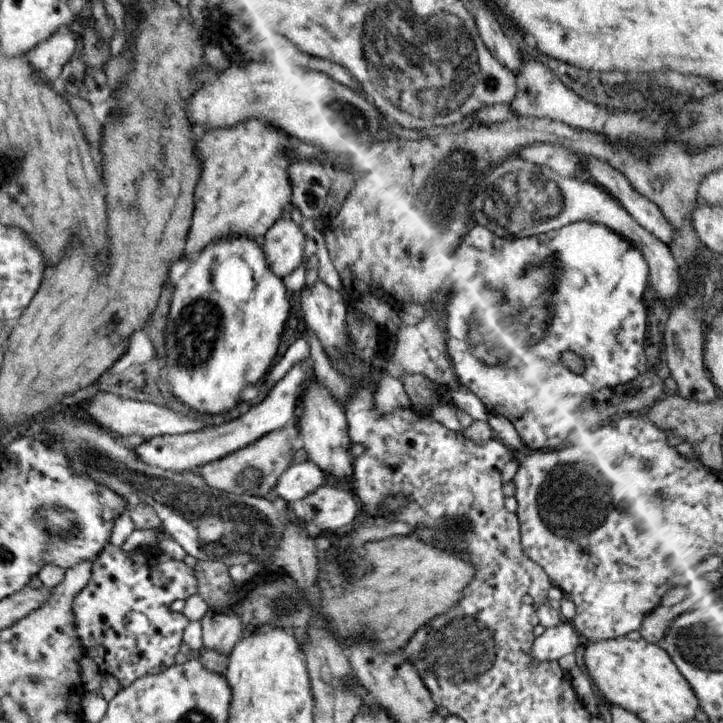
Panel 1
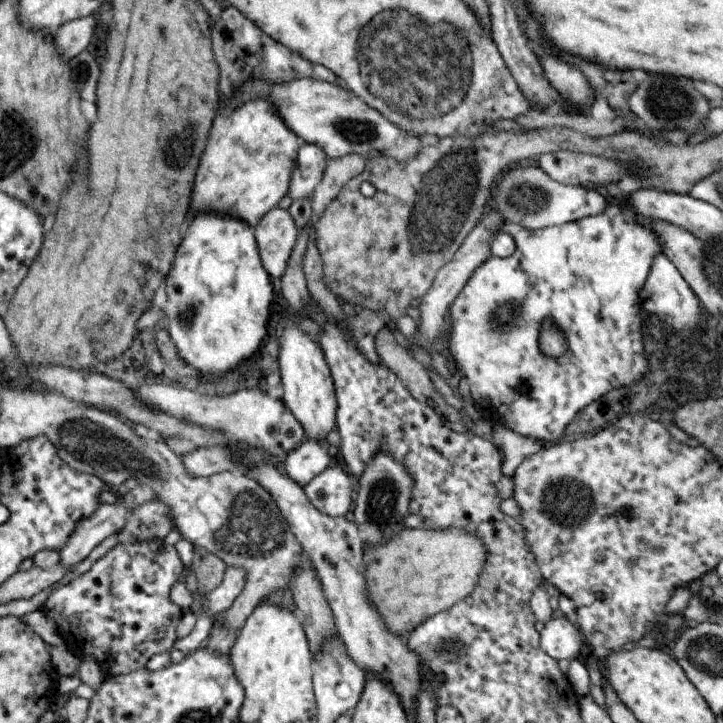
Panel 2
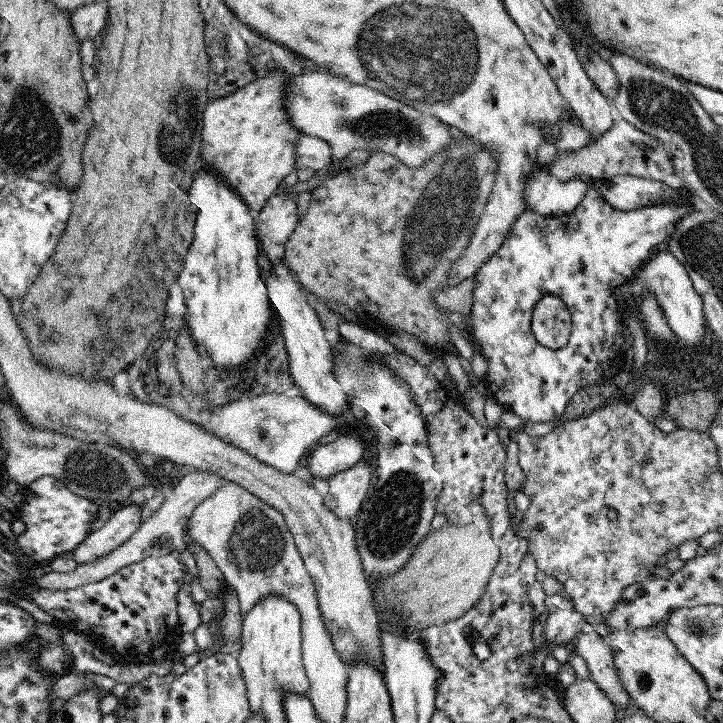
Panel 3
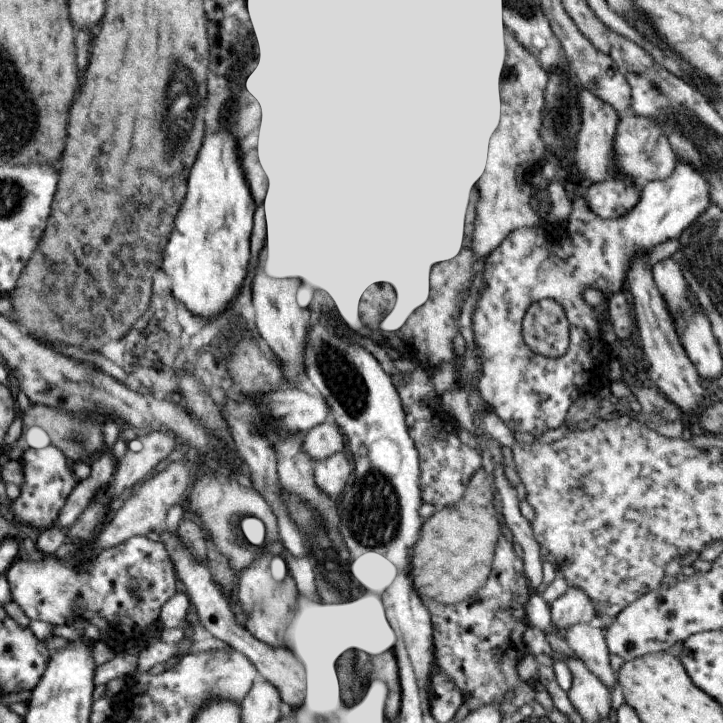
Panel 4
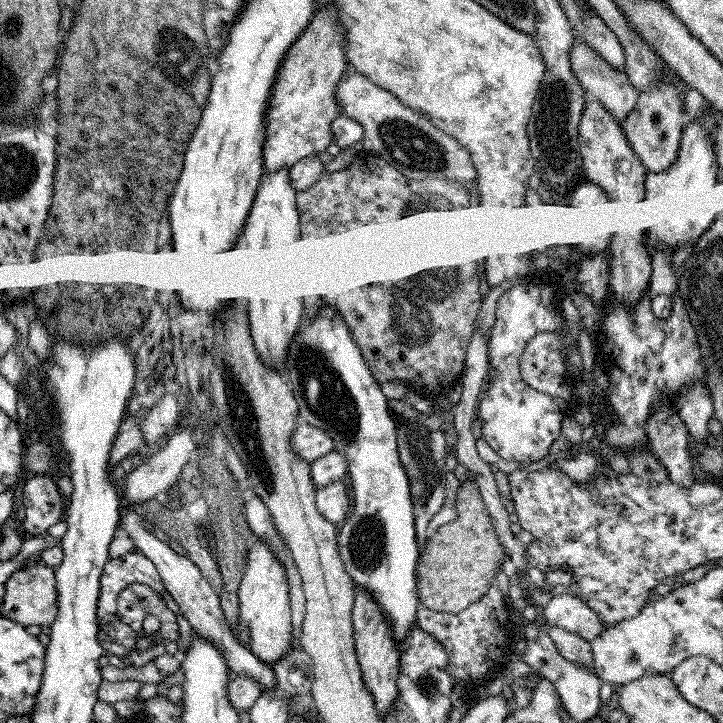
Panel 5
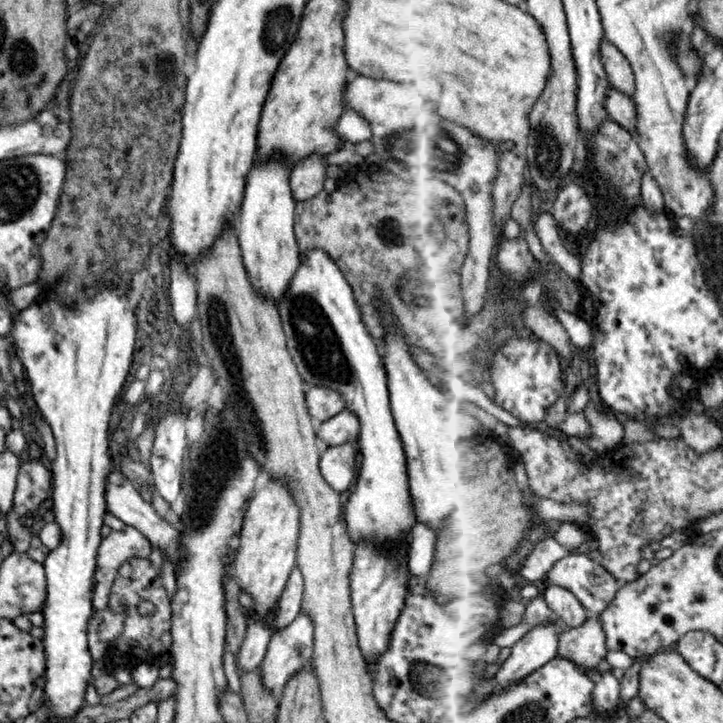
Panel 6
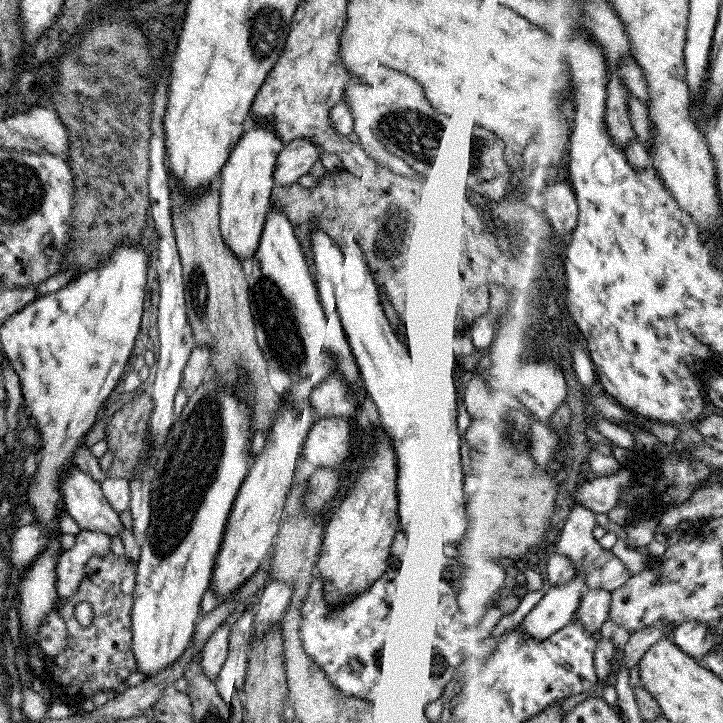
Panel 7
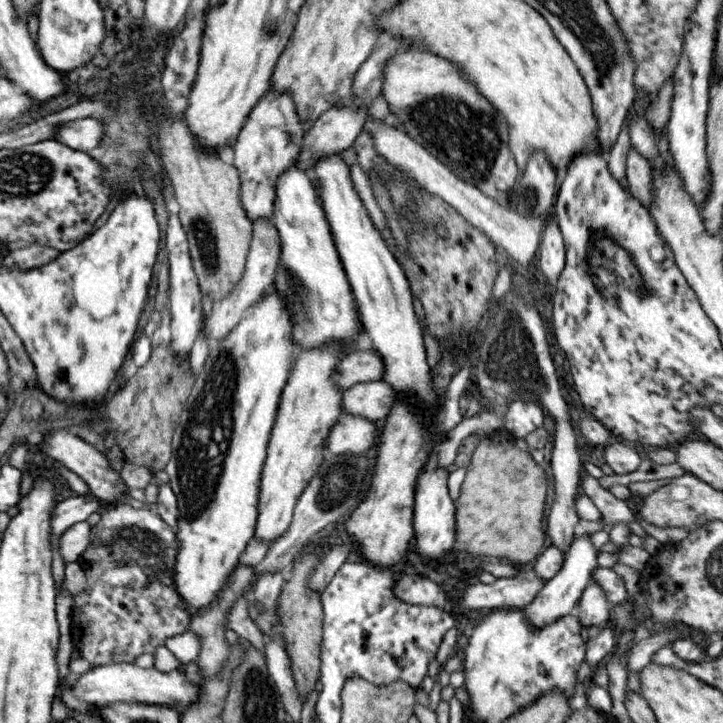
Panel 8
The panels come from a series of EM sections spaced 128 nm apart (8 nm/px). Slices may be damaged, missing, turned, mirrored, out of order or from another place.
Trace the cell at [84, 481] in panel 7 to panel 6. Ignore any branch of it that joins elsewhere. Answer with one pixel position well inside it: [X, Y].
[121, 500]

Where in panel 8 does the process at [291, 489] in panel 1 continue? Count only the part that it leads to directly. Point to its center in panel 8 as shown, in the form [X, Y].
[372, 400]

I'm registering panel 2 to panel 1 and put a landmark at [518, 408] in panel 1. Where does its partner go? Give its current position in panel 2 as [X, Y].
[511, 407]

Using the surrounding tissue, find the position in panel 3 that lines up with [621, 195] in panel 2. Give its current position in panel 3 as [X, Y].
[619, 189]

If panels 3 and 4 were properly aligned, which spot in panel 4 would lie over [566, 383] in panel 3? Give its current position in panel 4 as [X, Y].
[567, 394]

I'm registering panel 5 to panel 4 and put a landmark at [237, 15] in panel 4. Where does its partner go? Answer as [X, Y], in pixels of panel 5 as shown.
[255, 9]

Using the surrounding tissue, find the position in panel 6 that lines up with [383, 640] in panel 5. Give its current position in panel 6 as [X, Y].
[384, 626]

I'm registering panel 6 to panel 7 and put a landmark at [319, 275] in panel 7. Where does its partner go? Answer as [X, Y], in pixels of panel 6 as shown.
[355, 286]

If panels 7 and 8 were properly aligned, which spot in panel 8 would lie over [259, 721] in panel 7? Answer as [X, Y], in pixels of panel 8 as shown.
[305, 707]

